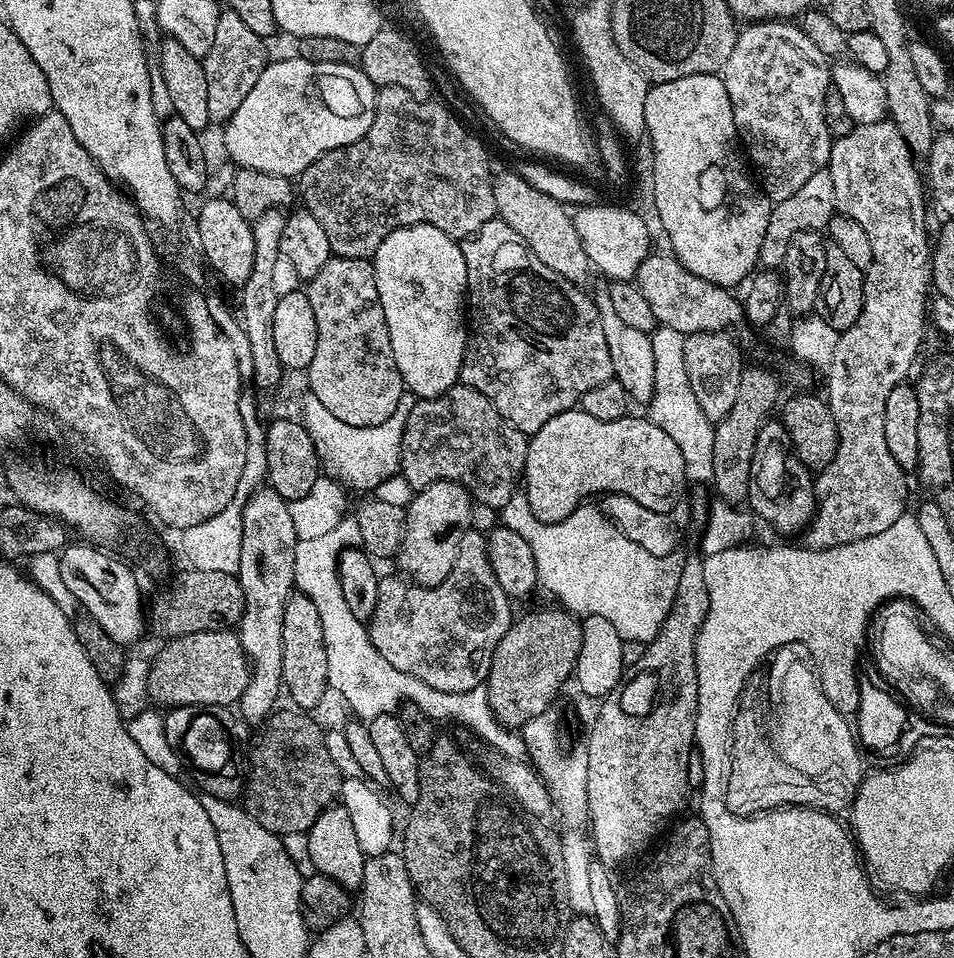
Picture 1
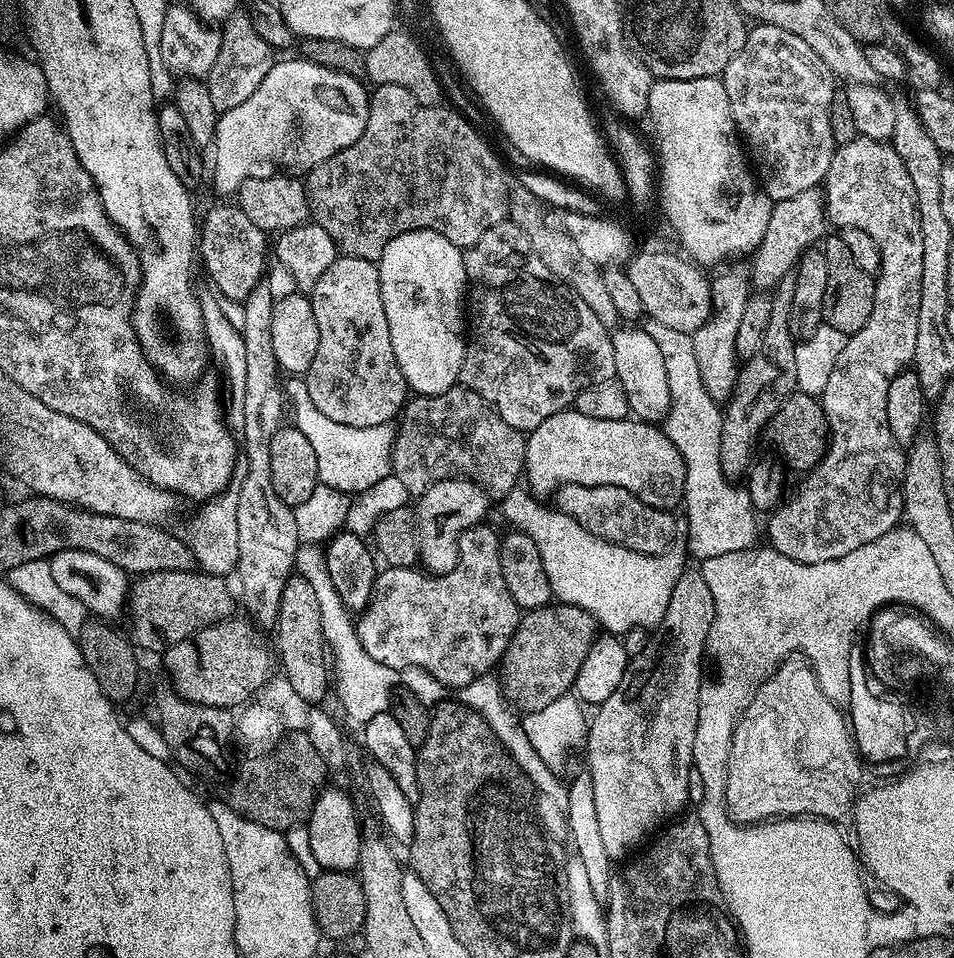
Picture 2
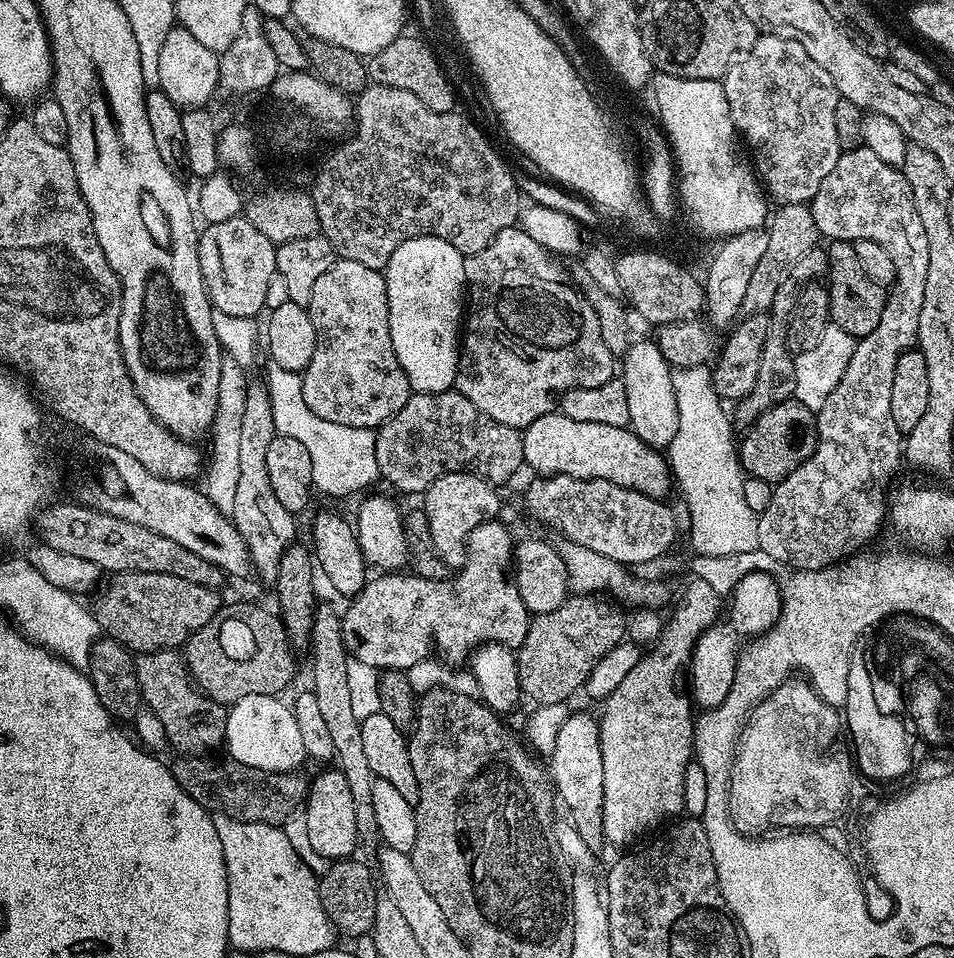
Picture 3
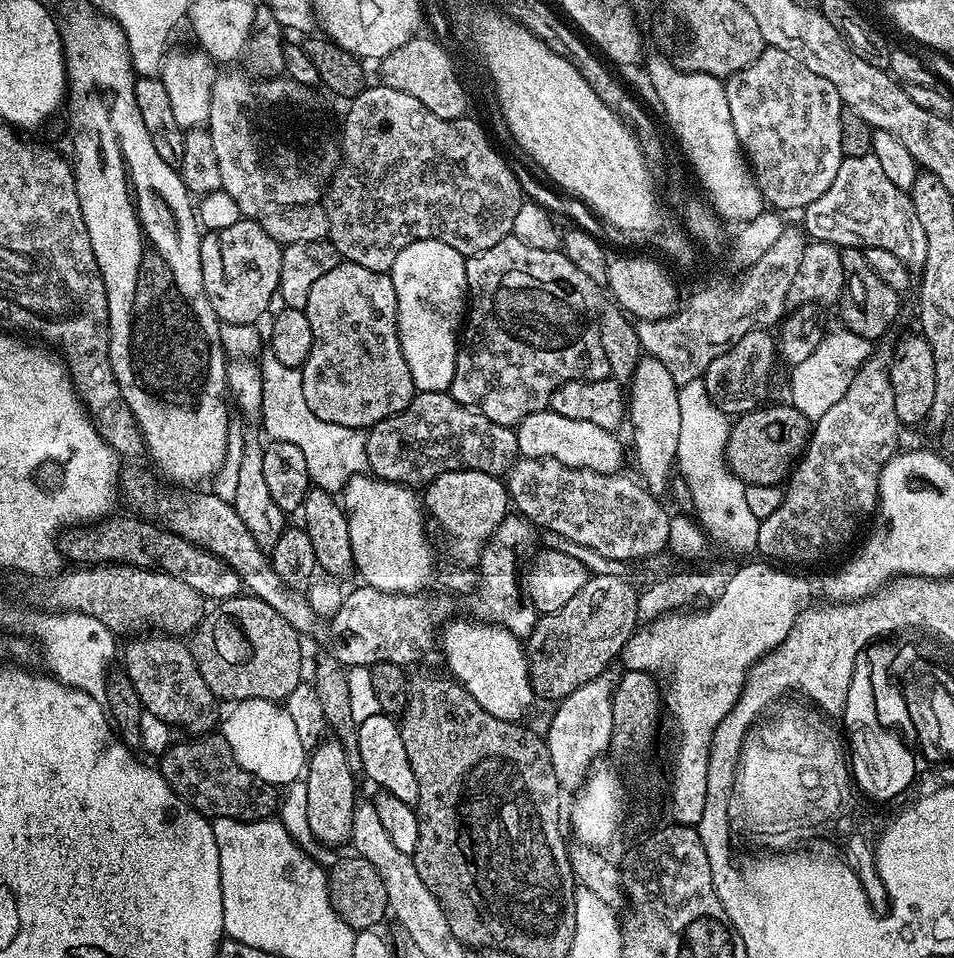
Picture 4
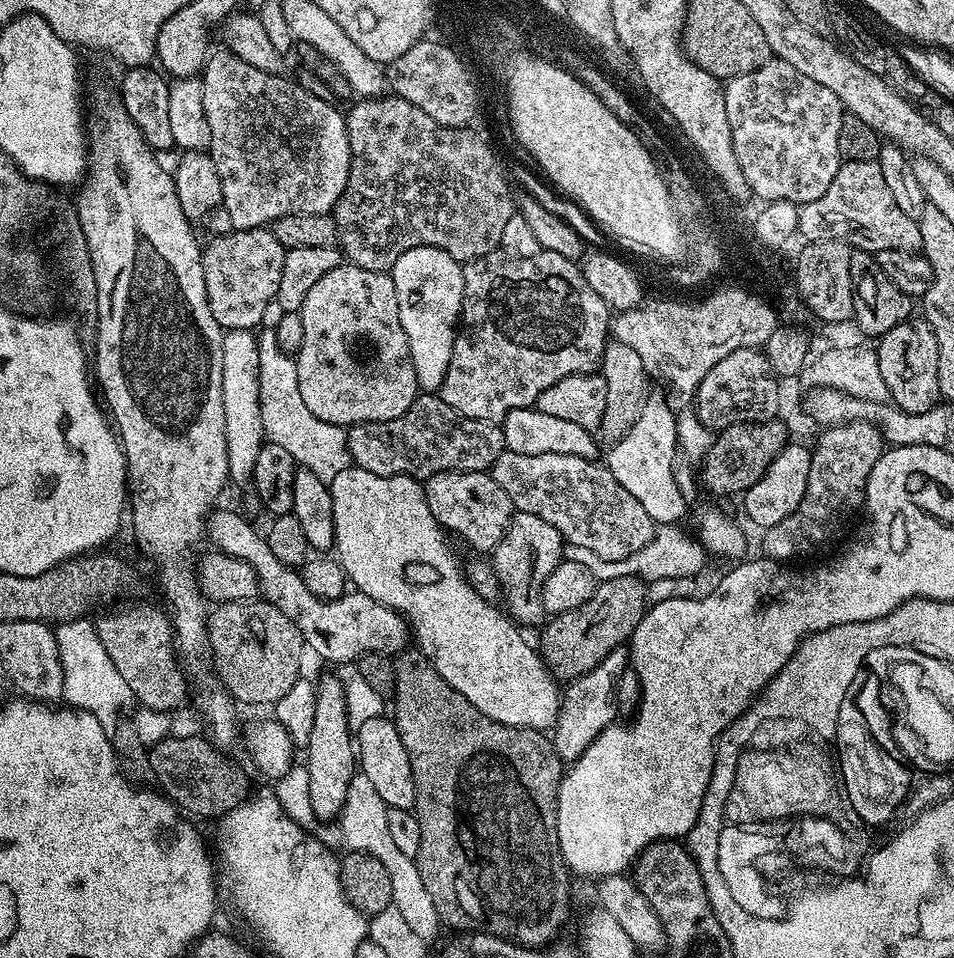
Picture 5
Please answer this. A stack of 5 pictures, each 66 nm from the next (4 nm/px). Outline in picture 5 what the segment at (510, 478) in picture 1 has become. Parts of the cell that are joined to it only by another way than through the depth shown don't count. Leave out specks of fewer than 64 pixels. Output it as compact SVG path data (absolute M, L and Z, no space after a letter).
M438 394L417 395L406 414L377 424L358 424L347 429L348 455L351 463L362 470L383 476L427 478L439 472L488 472L506 451L504 429L490 420L471 420L455 412Z

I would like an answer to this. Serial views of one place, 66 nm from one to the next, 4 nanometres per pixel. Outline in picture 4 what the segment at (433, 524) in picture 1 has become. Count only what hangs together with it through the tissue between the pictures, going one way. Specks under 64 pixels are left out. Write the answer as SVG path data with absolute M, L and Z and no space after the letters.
M458 470L434 478L432 483L427 485L425 492L428 493L423 493L423 507L430 513L431 519L433 516L440 523L441 530L452 539L452 544L456 547L455 559L464 566L475 565L479 561L480 551L484 549L494 530L498 530L501 522L510 515L510 501L505 481L501 477L491 476L478 470Z

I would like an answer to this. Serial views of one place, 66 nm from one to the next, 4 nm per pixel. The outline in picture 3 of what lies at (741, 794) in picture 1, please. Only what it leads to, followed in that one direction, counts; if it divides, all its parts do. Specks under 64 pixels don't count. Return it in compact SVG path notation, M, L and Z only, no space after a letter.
M789 678L784 681L778 690L769 694L758 707L752 709L748 716L748 721L740 730L740 735L736 742L736 757L734 766L730 774L730 794L728 795L728 818L731 827L735 828L741 837L751 838L775 833L777 830L824 830L827 829L826 820L840 816L845 809L846 803L853 799L852 782L850 776L849 763L854 757L850 751L850 744L847 739L842 738L842 721L839 712L833 705L828 704L813 690L811 683L804 678Z

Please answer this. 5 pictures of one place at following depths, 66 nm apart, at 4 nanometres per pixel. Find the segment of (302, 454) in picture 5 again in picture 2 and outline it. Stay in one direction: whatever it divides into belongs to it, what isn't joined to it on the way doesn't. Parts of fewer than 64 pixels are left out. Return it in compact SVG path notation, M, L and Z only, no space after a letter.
M292 378L286 384L286 396L290 401L290 416L294 426L306 434L314 455L318 458L318 474L321 484L336 488L340 492L357 494L369 490L370 486L386 478L392 471L392 442L396 439L396 428L392 424L382 426L342 426L326 418L308 397L308 385L303 379Z

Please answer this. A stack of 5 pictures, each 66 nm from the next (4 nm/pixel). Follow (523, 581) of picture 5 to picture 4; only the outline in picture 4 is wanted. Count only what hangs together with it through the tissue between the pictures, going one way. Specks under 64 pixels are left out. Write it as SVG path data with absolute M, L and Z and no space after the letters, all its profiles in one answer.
M510 514L501 522L498 530L494 530L494 534L480 551L478 561L479 579L482 581L482 593L484 592L484 609L478 612L479 619L490 624L498 624L501 628L510 630L510 634L521 638L526 638L532 633L538 613L536 607L524 595L522 564L520 568L520 556L516 553L516 548L531 553L537 544L538 532L532 521L525 520L519 514Z

